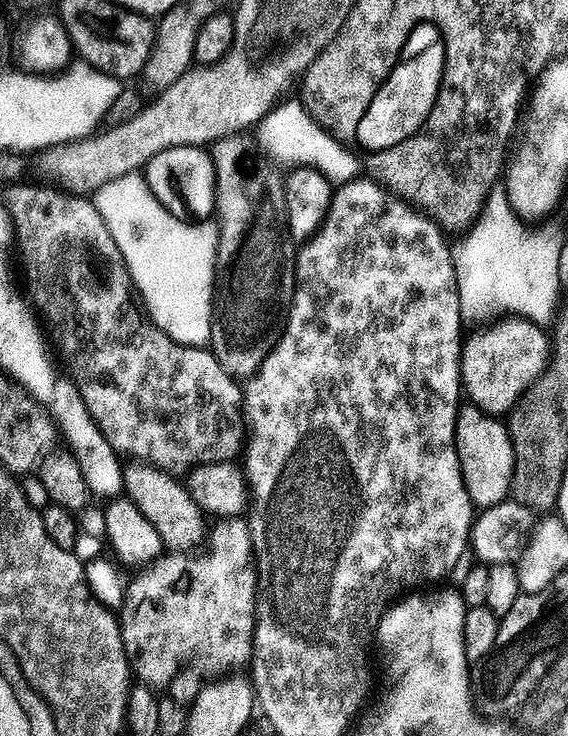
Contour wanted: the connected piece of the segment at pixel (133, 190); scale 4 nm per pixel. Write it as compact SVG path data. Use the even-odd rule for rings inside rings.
M131 174L104 185L98 207L112 235L120 240L120 249L128 264L128 273L146 305L147 315L168 336L188 347L202 346L212 339L214 297L218 292L218 232L208 222L189 222L172 215L157 200L143 175Z

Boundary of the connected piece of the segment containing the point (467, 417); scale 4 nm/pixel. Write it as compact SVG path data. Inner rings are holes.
M475 406L461 407L456 413L456 449L464 485L477 509L493 508L509 499L512 476L514 480L517 475L516 451L512 435L497 417L489 416Z

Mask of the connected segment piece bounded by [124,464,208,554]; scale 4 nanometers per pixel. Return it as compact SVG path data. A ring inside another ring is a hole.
M136 464L129 468L128 473L124 475L124 489L127 497L132 503L139 506L139 510L155 529L158 531L160 540L163 541L164 547L171 553L193 553L207 539L208 522L203 508L193 499L191 491L182 488L170 476L169 473L159 470L157 467L144 468L142 464Z

